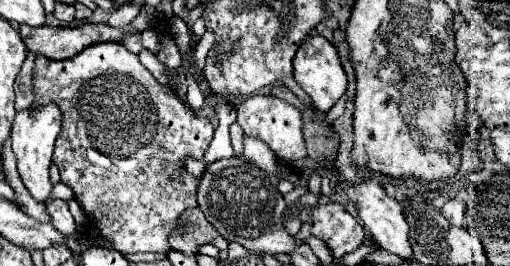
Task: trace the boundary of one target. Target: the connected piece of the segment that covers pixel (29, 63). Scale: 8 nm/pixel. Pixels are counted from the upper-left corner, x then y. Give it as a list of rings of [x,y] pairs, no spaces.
[[[28,52],[22,70],[16,78],[16,110],[26,110],[34,100],[34,88],[32,88],[32,72],[34,72],[34,60],[36,54]]]

